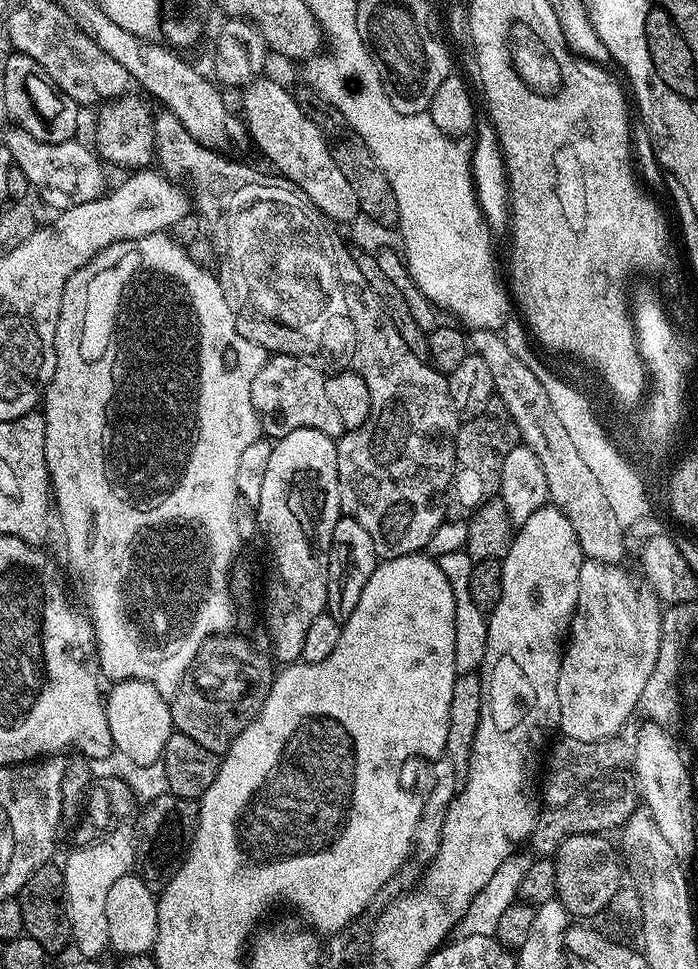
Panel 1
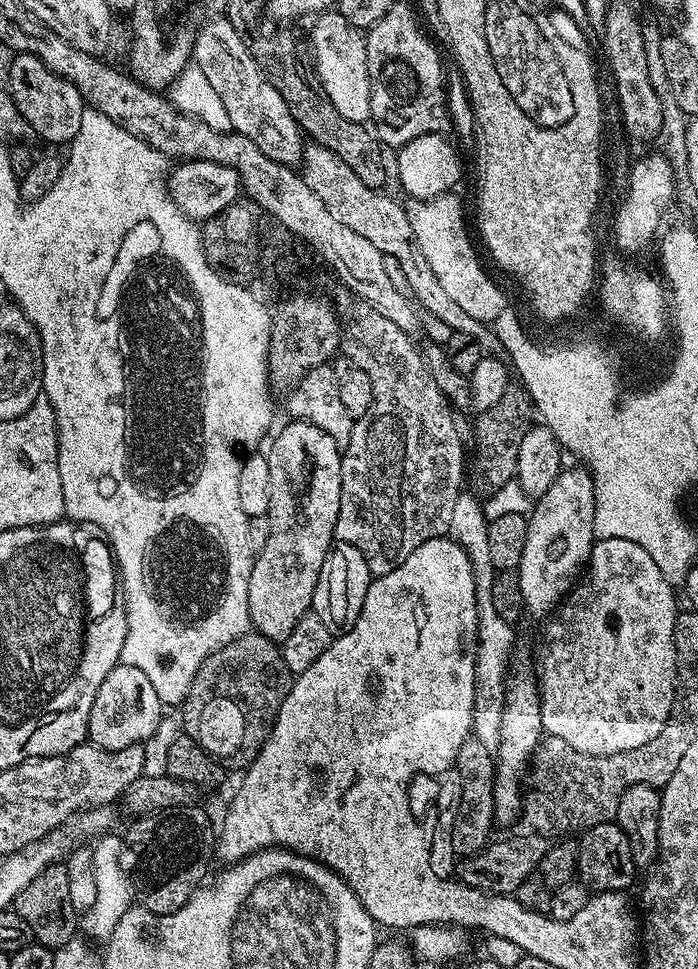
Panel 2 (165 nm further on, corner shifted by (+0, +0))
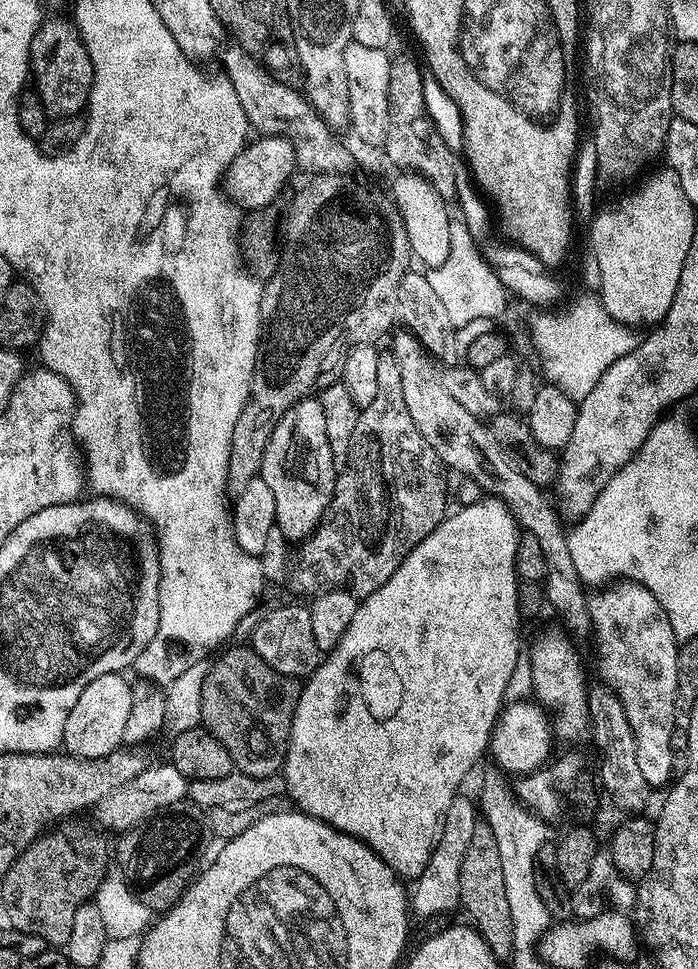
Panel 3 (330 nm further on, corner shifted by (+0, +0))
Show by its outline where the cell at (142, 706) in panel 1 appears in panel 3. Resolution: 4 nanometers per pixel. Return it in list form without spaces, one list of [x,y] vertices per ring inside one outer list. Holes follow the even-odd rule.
[[[119,672],[102,674],[102,678],[94,678],[94,682],[82,690],[78,702],[74,702],[74,710],[70,710],[70,718],[66,718],[62,748],[67,755],[93,760],[108,756],[125,743],[124,731],[132,713],[134,697],[132,684],[124,678]]]

